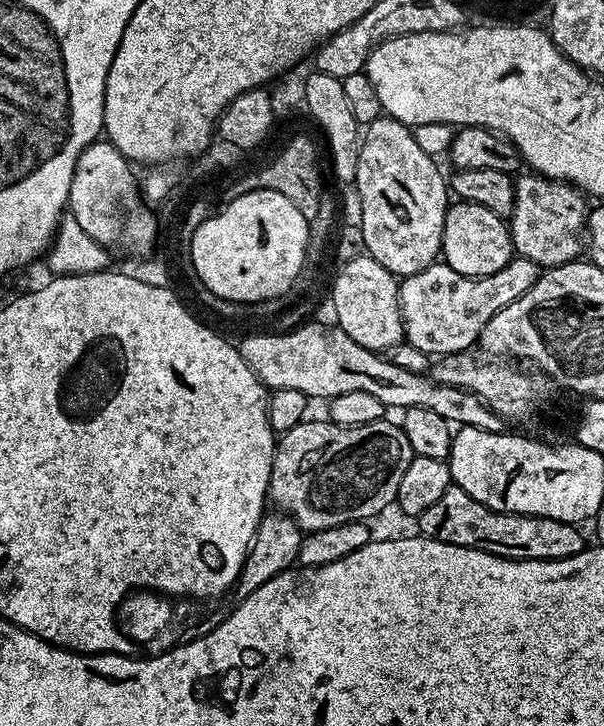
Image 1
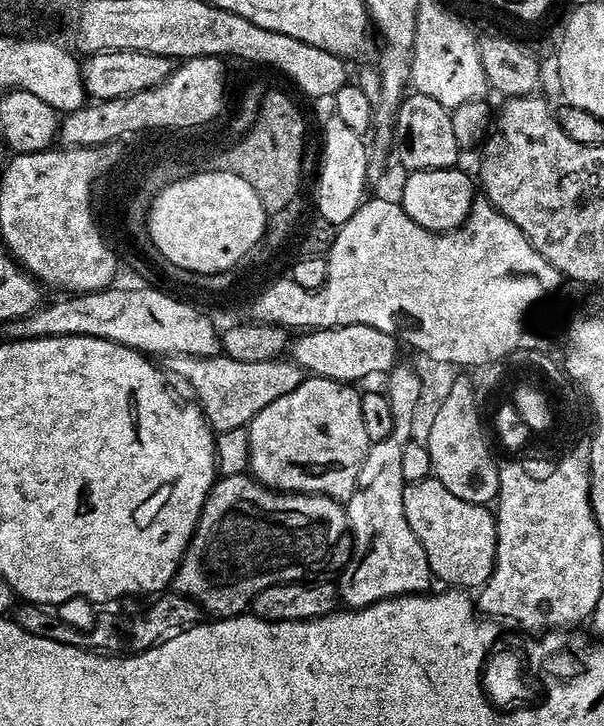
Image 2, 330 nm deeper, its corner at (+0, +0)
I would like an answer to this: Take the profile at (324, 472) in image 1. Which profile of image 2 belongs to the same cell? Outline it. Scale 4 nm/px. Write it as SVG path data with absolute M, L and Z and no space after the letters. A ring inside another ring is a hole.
M251 474L221 475L208 492L192 541L180 560L175 591L197 601L213 617L241 615L266 586L317 575L318 564L348 531L345 505L333 496L277 492Z

